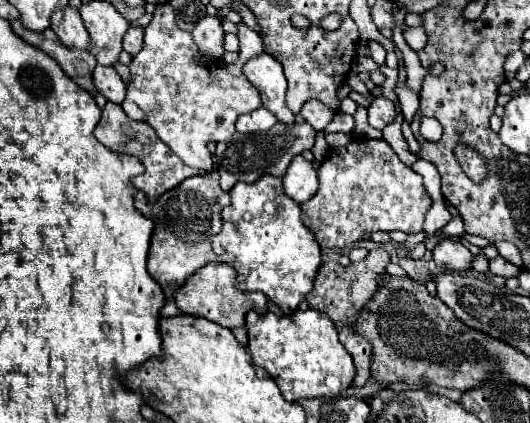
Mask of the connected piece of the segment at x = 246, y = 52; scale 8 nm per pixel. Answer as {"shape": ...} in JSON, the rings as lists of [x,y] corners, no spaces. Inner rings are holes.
{"shape":[[[243,22],[239,24],[237,38],[239,38],[239,46],[241,46],[241,48],[239,48],[237,61],[233,64],[227,64],[221,61],[221,64],[235,76],[242,74],[243,65],[247,60],[251,60],[251,58],[255,58],[255,56],[259,56],[259,54],[265,52],[265,48],[263,48],[263,38],[261,38],[257,32],[249,30]]]}

